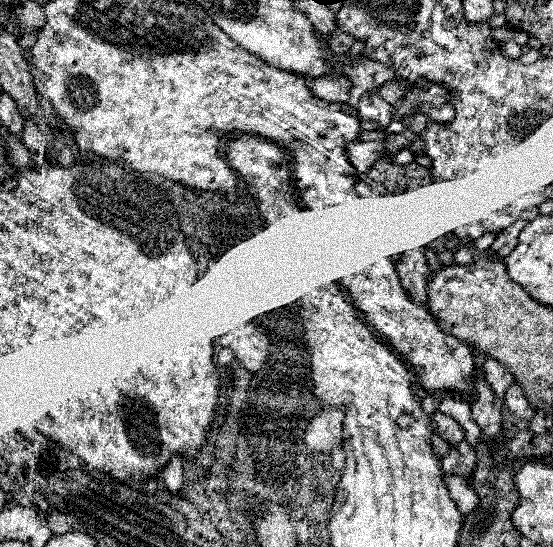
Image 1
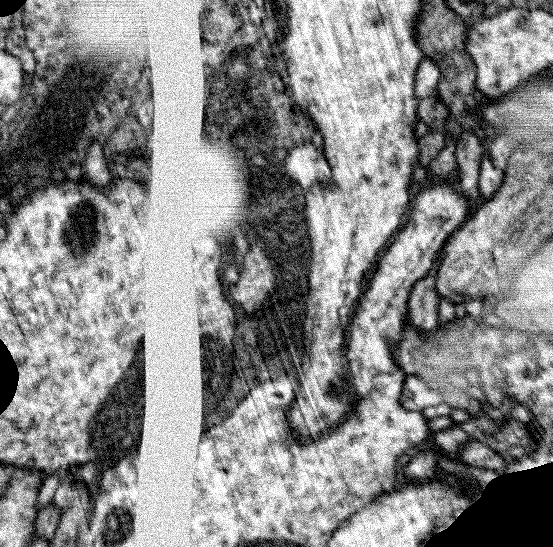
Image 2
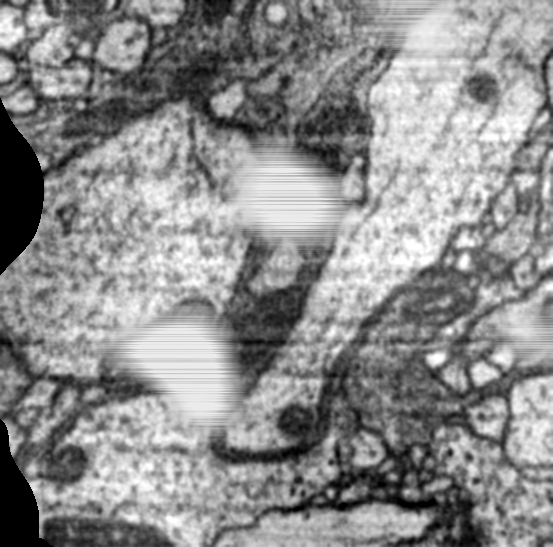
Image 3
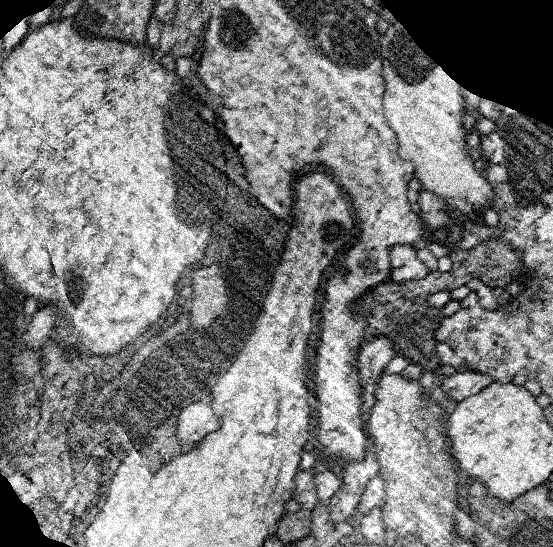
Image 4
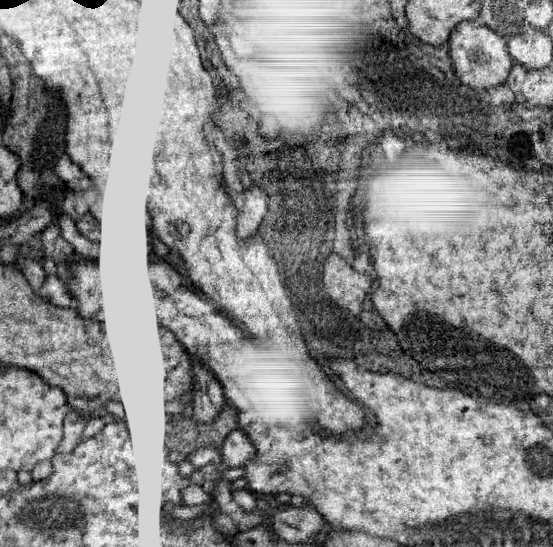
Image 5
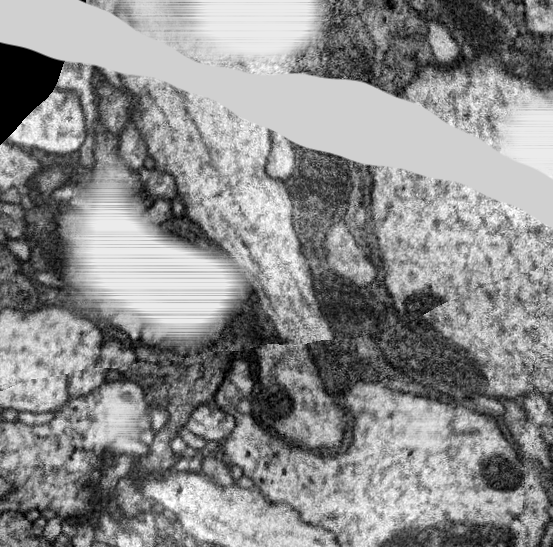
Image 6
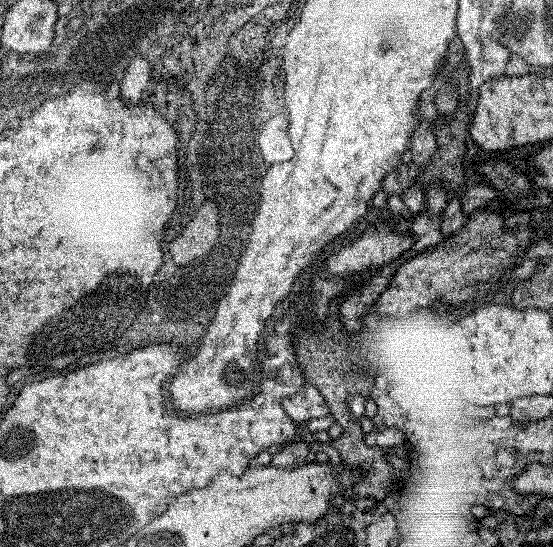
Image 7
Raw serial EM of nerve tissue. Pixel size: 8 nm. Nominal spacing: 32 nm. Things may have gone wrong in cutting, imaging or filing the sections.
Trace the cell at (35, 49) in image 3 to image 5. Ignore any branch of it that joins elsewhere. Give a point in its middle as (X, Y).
(534, 52)

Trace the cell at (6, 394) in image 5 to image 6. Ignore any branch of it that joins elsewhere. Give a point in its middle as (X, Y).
(50, 357)

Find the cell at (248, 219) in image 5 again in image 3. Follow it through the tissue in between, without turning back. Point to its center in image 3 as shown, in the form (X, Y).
(352, 188)

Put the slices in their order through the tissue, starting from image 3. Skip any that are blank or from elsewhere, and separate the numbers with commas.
3, 6, 7, 4, 2, 1, 5

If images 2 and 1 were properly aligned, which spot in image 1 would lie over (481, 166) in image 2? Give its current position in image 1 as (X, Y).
(495, 395)

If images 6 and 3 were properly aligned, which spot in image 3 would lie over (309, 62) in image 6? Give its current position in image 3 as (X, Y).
(355, 148)

